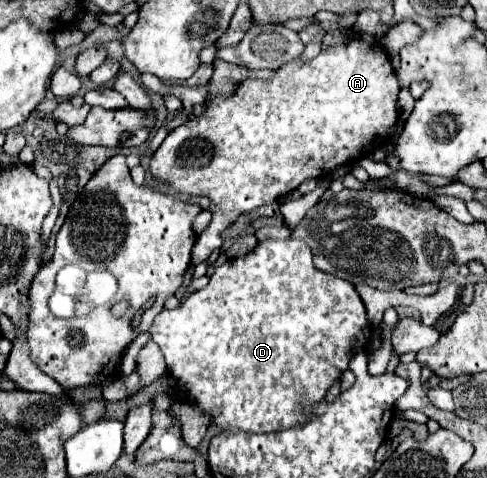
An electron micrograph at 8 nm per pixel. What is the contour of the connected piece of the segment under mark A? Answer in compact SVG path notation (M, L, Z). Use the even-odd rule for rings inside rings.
M353 38L321 52L311 62L295 58L283 64L273 78L241 82L227 98L215 98L207 112L189 118L185 124L169 132L149 162L149 172L155 180L173 188L179 194L207 196L211 200L211 224L197 236L191 252L191 264L197 266L211 258L221 246L221 232L241 214L247 214L263 204L271 204L293 192L307 178L323 178L337 166L357 162L367 150L389 138L391 124L397 122L399 84L389 56L379 44L367 44Z

